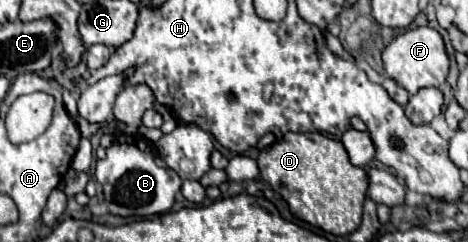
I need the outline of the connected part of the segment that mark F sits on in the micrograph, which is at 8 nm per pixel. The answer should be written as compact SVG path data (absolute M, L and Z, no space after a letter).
M414 27L400 33L384 51L382 51L384 71L390 79L402 85L410 95L422 87L440 87L448 75L448 55L440 33L432 27Z

